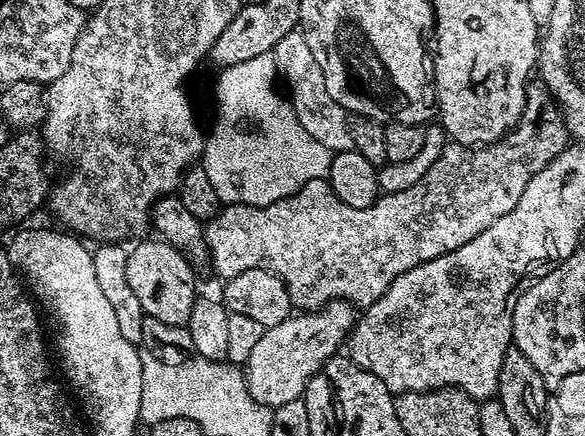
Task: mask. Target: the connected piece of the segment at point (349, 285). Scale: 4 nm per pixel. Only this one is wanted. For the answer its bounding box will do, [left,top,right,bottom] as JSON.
[205,82,569,313]

